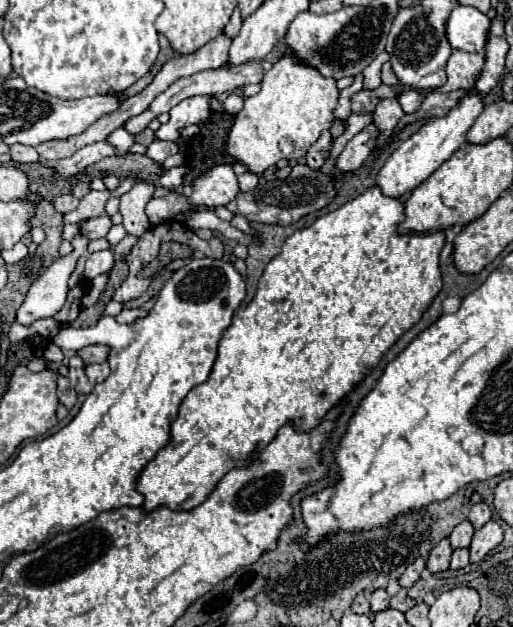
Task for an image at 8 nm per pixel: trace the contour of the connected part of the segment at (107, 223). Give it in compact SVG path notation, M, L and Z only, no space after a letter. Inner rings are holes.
M101 215L101 217L93 217L89 221L85 221L85 237L89 241L93 239L99 239L99 237L105 237L107 231L111 227L111 219L107 215Z

